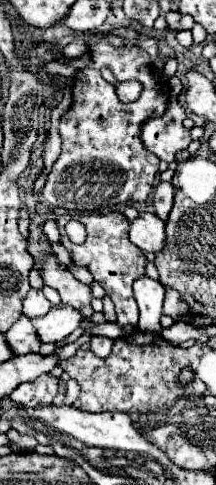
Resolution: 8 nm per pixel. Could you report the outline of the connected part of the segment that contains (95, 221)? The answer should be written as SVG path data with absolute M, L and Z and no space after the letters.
M116 211L106 215L90 213L90 215L80 215L78 221L84 223L88 231L84 245L72 245L72 241L62 233L62 215L56 217L56 225L60 229L60 243L70 251L72 263L88 269L94 281L98 281L104 287L104 291L112 297L116 305L116 323L124 335L130 335L138 331L138 305L132 295L132 283L144 275L146 257L142 251L138 251L138 247L134 247L134 243L130 243L128 239L130 223L122 213L116 213Z

